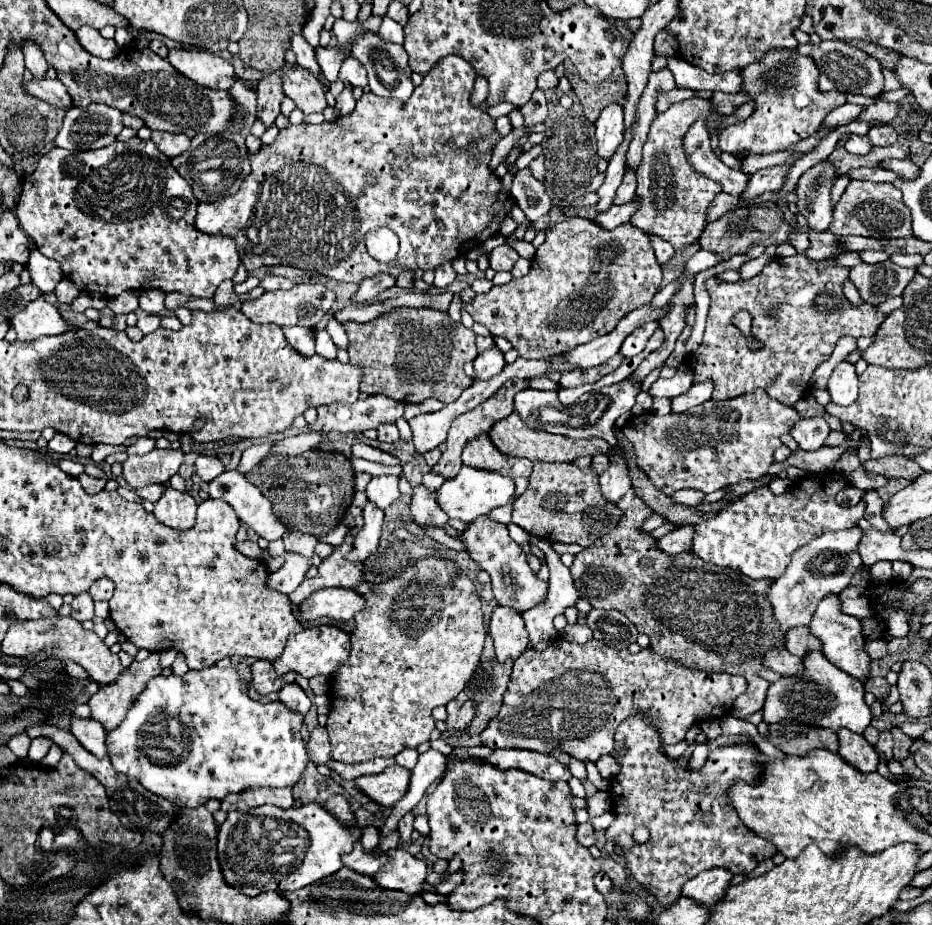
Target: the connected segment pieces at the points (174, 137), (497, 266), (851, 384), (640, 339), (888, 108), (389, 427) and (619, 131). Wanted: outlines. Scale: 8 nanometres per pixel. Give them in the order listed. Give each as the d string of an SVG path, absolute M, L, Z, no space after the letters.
M152 132L150 140L156 144L156 148L168 156L168 158L176 158L180 156L188 146L190 146L190 140L182 134L168 134L168 132Z
M502 244L502 246L498 246L498 248L494 248L490 254L488 254L488 258L490 258L490 268L492 270L512 270L512 264L520 258L508 244Z
M840 362L830 380L828 380L828 394L834 404L848 406L858 398L858 376L854 370L854 364Z
M646 322L644 326L636 328L624 342L622 342L622 348L620 348L620 354L624 358L632 358L636 354L640 354L648 342L648 338L652 336L652 332L658 328L660 324L658 322Z
M878 100L878 102L874 102L872 106L864 108L864 112L866 112L866 114L862 114L858 120L864 120L864 122L880 120L880 122L888 124L888 122L892 122L892 118L898 114L898 110L900 110L900 106L898 106L898 104L888 104L888 102Z
M382 424L378 428L378 440L380 442L396 442L398 440L398 428L396 428L396 424Z
M610 104L602 110L596 120L596 146L598 156L610 160L616 152L616 146L624 140L624 110L618 104Z

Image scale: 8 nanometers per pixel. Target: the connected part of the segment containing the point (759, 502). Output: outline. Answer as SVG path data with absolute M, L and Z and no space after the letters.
M806 474L782 496L776 496L768 486L748 492L722 508L714 518L694 524L692 552L706 562L738 570L754 580L778 578L784 574L784 568L796 548L808 544L824 532L854 528L858 520L864 518L864 500L852 508L836 504L836 480L838 478L832 474Z

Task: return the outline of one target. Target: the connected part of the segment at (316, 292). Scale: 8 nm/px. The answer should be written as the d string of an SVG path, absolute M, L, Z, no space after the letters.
M298 284L292 290L266 292L256 300L248 300L240 306L244 316L256 324L276 324L276 326L316 326L332 308L334 292L322 284Z

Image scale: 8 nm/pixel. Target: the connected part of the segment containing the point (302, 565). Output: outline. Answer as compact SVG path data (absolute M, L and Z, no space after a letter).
M286 554L286 564L278 572L270 572L268 588L280 590L284 594L294 592L296 586L304 580L304 574L310 566L310 558L304 558L300 554Z

